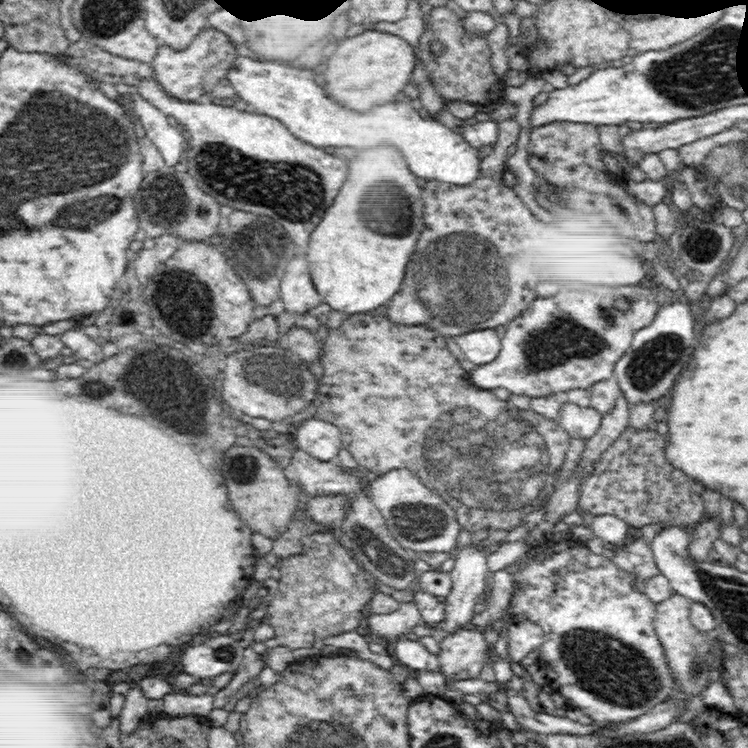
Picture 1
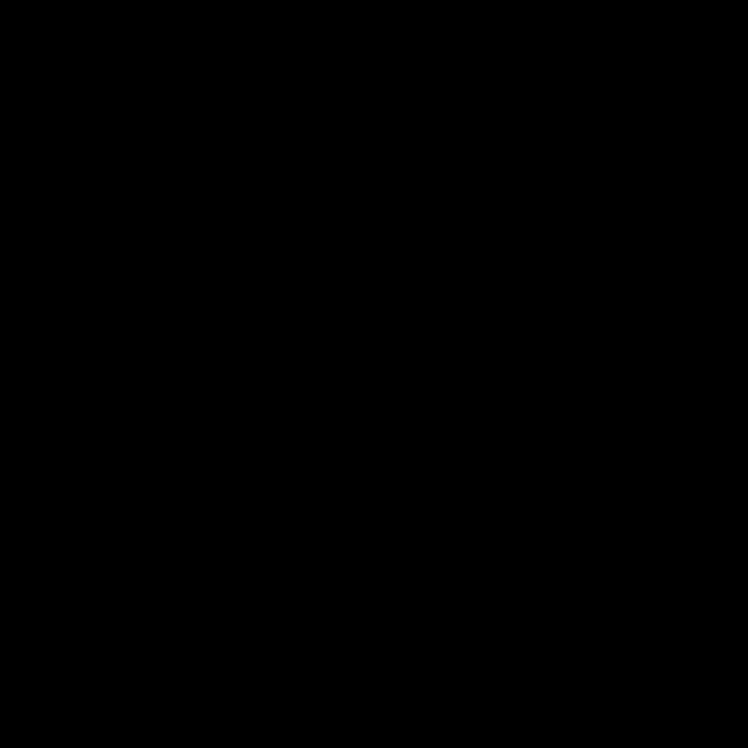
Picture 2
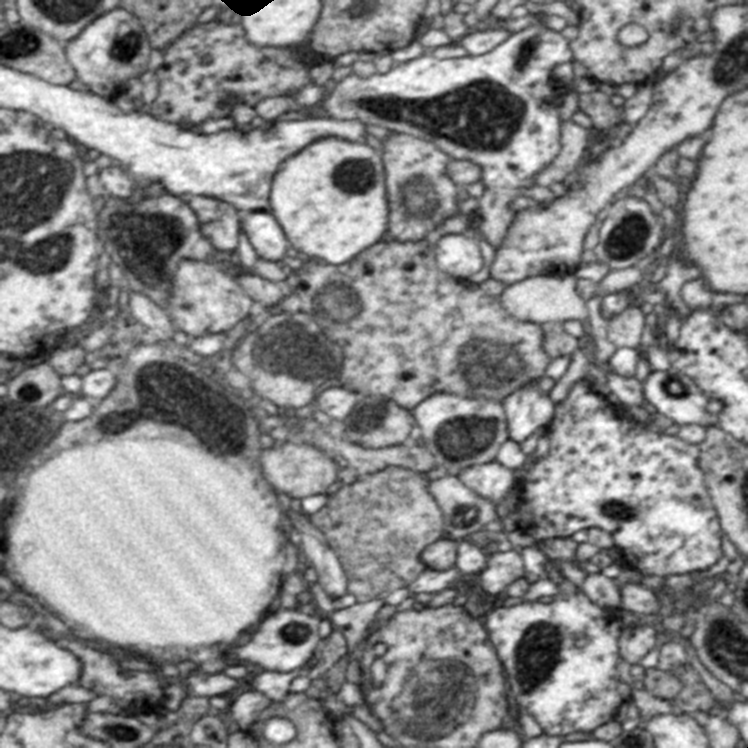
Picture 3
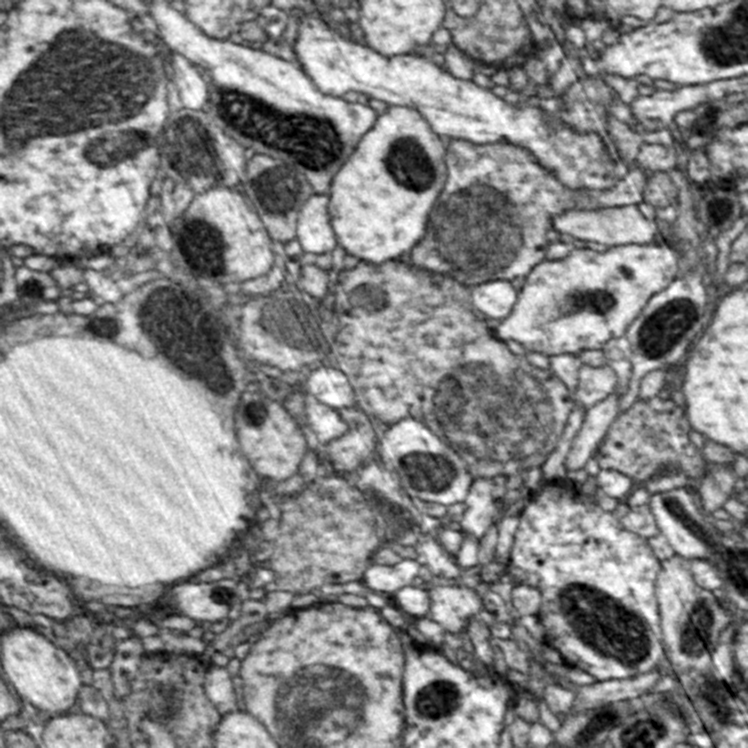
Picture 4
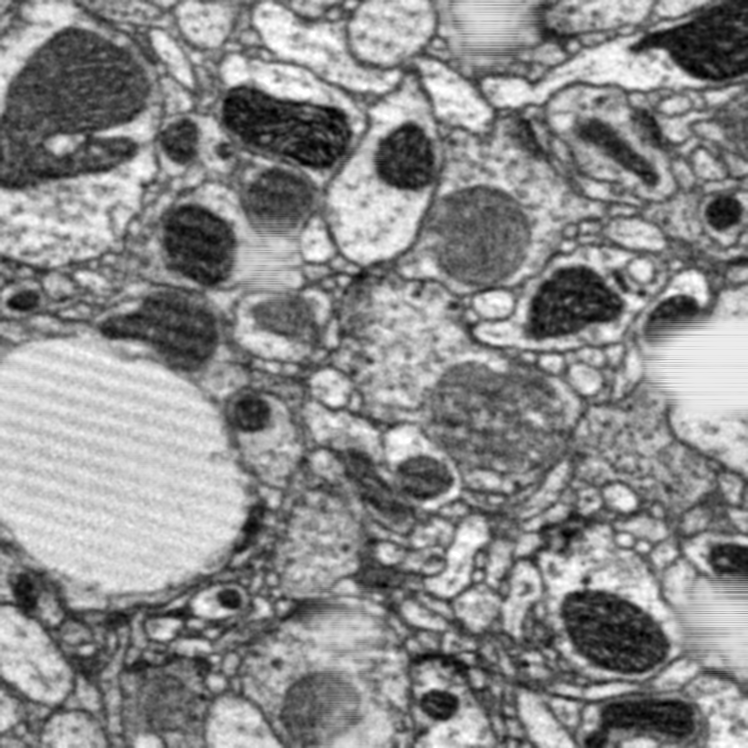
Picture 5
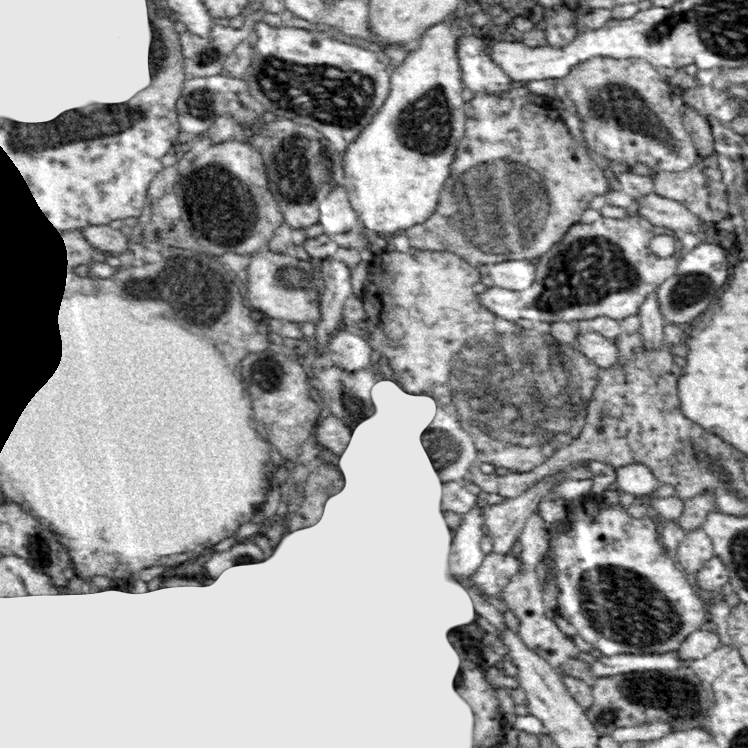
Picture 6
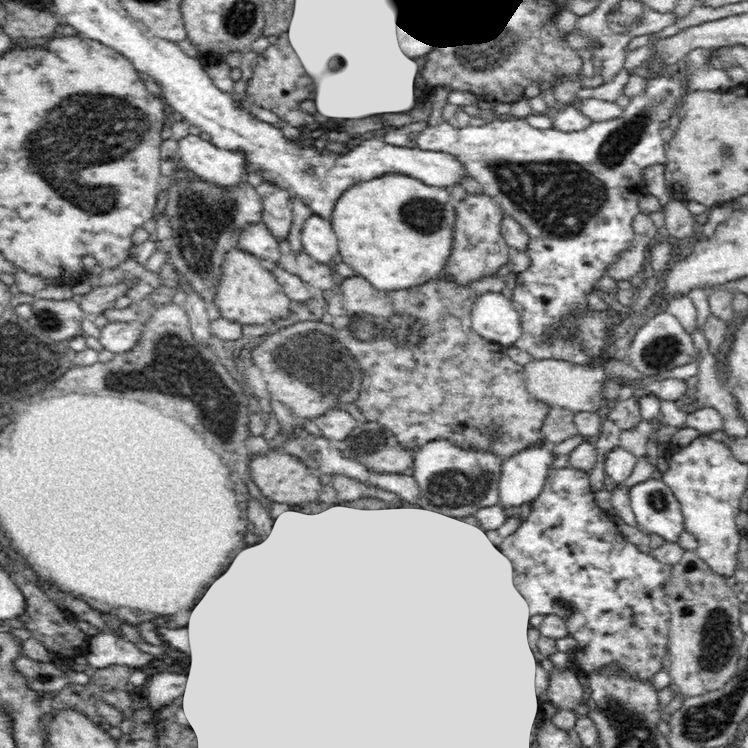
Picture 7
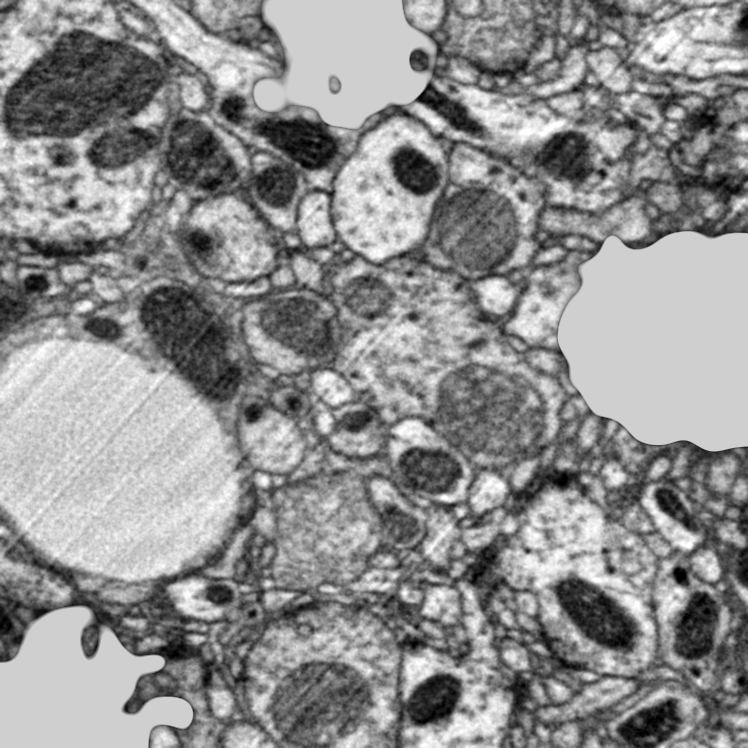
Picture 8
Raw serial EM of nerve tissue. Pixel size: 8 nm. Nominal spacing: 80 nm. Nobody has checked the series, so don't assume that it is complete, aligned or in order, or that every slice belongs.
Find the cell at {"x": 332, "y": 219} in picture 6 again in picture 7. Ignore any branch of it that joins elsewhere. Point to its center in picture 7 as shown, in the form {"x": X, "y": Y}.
{"x": 319, "y": 239}

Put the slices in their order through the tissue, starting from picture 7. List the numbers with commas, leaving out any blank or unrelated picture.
7, 3, 8, 4, 1, 5, 6

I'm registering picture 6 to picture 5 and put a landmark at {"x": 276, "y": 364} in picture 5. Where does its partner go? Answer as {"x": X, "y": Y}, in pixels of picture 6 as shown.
{"x": 293, "y": 328}

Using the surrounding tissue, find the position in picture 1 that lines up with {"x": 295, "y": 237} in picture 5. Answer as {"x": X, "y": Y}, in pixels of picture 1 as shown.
{"x": 277, "y": 291}

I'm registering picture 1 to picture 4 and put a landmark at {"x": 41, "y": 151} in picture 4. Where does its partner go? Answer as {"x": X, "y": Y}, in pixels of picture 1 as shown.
{"x": 20, "y": 216}

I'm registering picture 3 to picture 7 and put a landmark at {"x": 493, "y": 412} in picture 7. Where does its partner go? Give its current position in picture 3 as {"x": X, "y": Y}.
{"x": 482, "y": 346}

